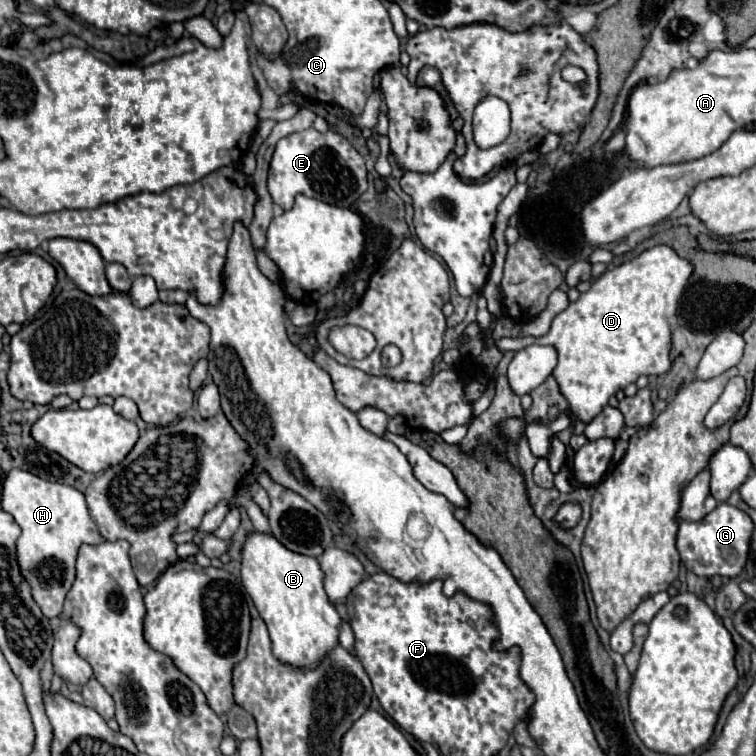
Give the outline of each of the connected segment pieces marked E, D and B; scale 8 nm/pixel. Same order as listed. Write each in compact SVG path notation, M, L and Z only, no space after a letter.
M307 128L277 142L269 166L267 186L273 202L283 210L291 210L297 194L305 194L339 208L353 208L367 190L365 160L341 134L331 130L321 134L315 128Z
M653 246L639 254L637 258L615 266L593 280L591 288L579 296L577 302L571 302L563 312L559 312L551 330L535 338L533 342L543 346L553 346L557 350L559 362L553 370L559 392L565 396L569 404L569 414L583 424L589 424L601 410L609 404L609 398L635 382L641 374L659 376L671 368L669 346L671 346L671 330L669 320L675 316L679 298L683 288L691 276L691 264L679 258L669 246Z
M253 532L243 546L241 580L267 624L273 654L283 664L311 670L339 644L341 618L335 606L329 604L323 588L325 574L315 558L291 554L291 550L279 546L269 534Z

